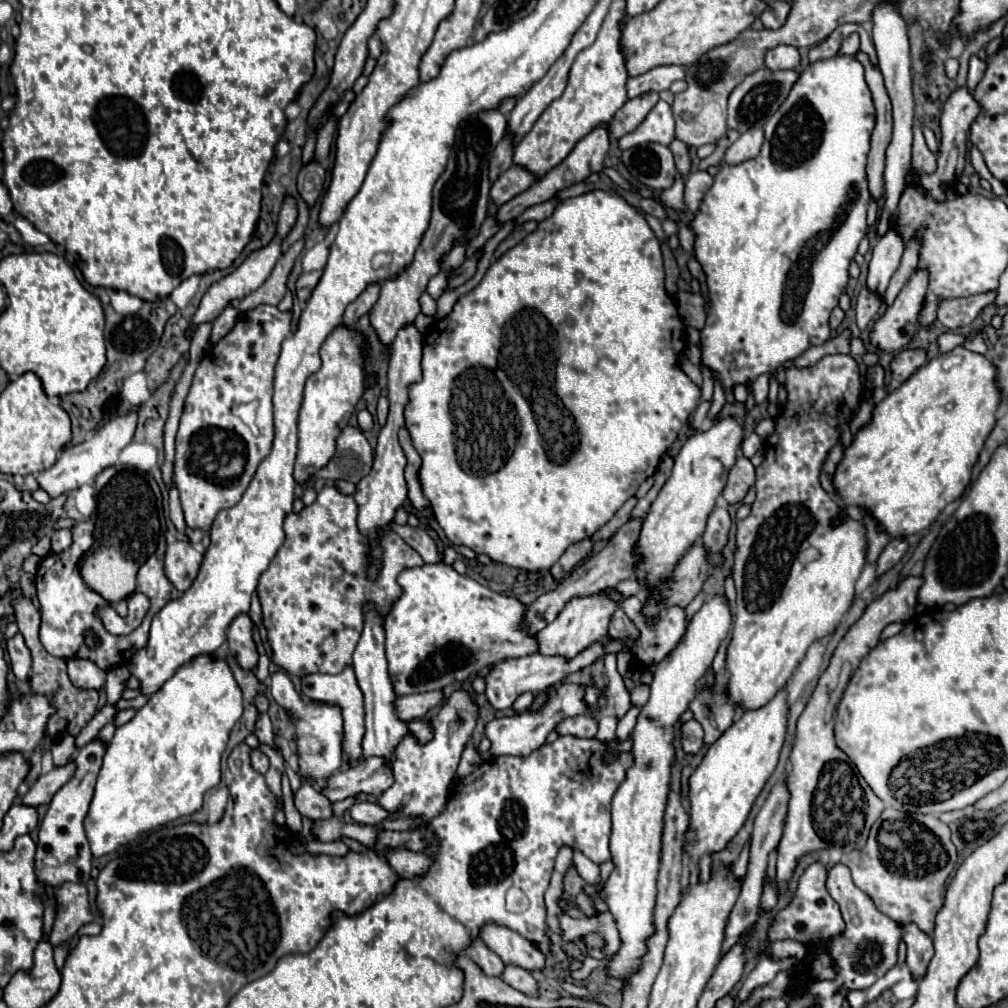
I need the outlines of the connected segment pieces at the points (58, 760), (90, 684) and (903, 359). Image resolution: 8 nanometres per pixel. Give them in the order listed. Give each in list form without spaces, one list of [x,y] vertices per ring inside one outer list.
[[[74,736],[68,738],[60,738],[54,746],[52,746],[52,756],[54,756],[54,764],[62,766],[64,762],[68,762],[72,758],[72,752],[76,750],[74,746]]]
[[[70,658],[68,660],[68,676],[74,686],[100,690],[106,682],[106,670],[100,670],[94,662]]]
[[[904,350],[892,360],[890,368],[892,368],[892,376],[898,382],[904,382],[916,372],[916,368],[924,364],[926,364],[926,354],[922,350]]]

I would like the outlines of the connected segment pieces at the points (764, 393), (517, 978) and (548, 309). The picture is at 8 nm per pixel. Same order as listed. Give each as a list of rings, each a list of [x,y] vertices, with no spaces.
[[[762,374],[762,376],[758,376],[758,378],[754,380],[752,388],[754,388],[754,398],[756,398],[758,404],[767,400],[769,391],[769,375]]]
[[[506,966],[504,974],[502,974],[502,980],[506,984],[510,984],[512,988],[516,988],[518,992],[526,994],[526,996],[536,996],[538,994],[538,984],[536,980],[532,978],[532,974],[524,968],[518,968],[518,966]]]
[[[602,188],[558,202],[550,218],[538,222],[532,234],[504,252],[496,264],[488,268],[482,282],[458,298],[450,314],[434,322],[424,338],[422,380],[408,386],[410,400],[404,408],[404,418],[412,444],[422,458],[418,478],[424,498],[428,498],[434,518],[450,544],[464,544],[476,554],[486,554],[496,562],[536,572],[552,568],[570,544],[590,538],[602,528],[618,508],[636,494],[638,486],[656,472],[660,458],[700,402],[700,386],[696,386],[678,364],[684,346],[684,322],[676,302],[664,288],[660,242],[644,214],[628,204],[624,196]]]

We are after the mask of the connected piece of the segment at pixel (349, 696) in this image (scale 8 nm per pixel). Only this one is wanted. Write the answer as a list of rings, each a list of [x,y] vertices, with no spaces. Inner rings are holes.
[[[344,668],[340,674],[308,674],[302,678],[302,694],[316,702],[328,702],[338,704],[344,714],[344,756],[348,762],[344,762],[342,768],[356,766],[360,762],[360,738],[364,736],[364,698],[360,694],[360,688],[356,684],[356,676],[352,668]]]

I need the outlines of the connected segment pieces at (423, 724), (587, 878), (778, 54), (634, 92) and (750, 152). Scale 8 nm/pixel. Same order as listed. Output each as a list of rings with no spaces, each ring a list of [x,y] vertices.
[[[428,718],[412,720],[412,722],[408,724],[408,730],[410,730],[412,734],[416,734],[416,738],[418,738],[420,742],[428,742],[428,740],[432,738],[432,730],[430,730],[430,726],[428,726]]]
[[[574,852],[574,866],[576,866],[578,874],[582,876],[582,880],[584,880],[586,884],[596,886],[596,884],[600,882],[600,870],[598,870],[598,866],[596,866],[590,858],[586,858],[584,854]]]
[[[776,46],[766,52],[766,68],[768,70],[798,70],[800,54],[794,46]]]
[[[658,66],[640,76],[628,78],[628,98],[636,98],[650,90],[662,92],[668,90],[674,80],[684,80],[686,66]]]
[[[750,128],[748,132],[740,134],[740,138],[726,150],[724,162],[726,164],[740,164],[744,160],[756,158],[760,154],[760,146],[764,142],[764,132],[760,128]]]

